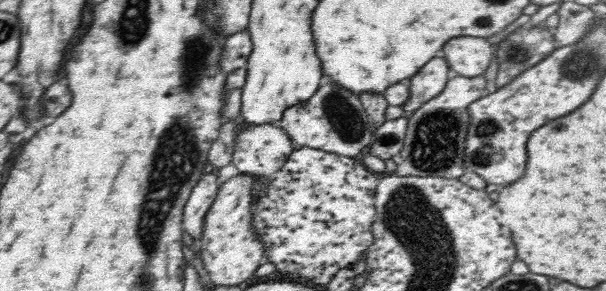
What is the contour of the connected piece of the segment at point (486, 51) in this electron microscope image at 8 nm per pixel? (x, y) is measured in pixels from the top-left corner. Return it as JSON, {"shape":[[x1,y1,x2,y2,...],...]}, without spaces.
{"shape":[[460,36,444,46,448,66,459,76,472,78,486,72,494,57,493,47,485,38]]}

